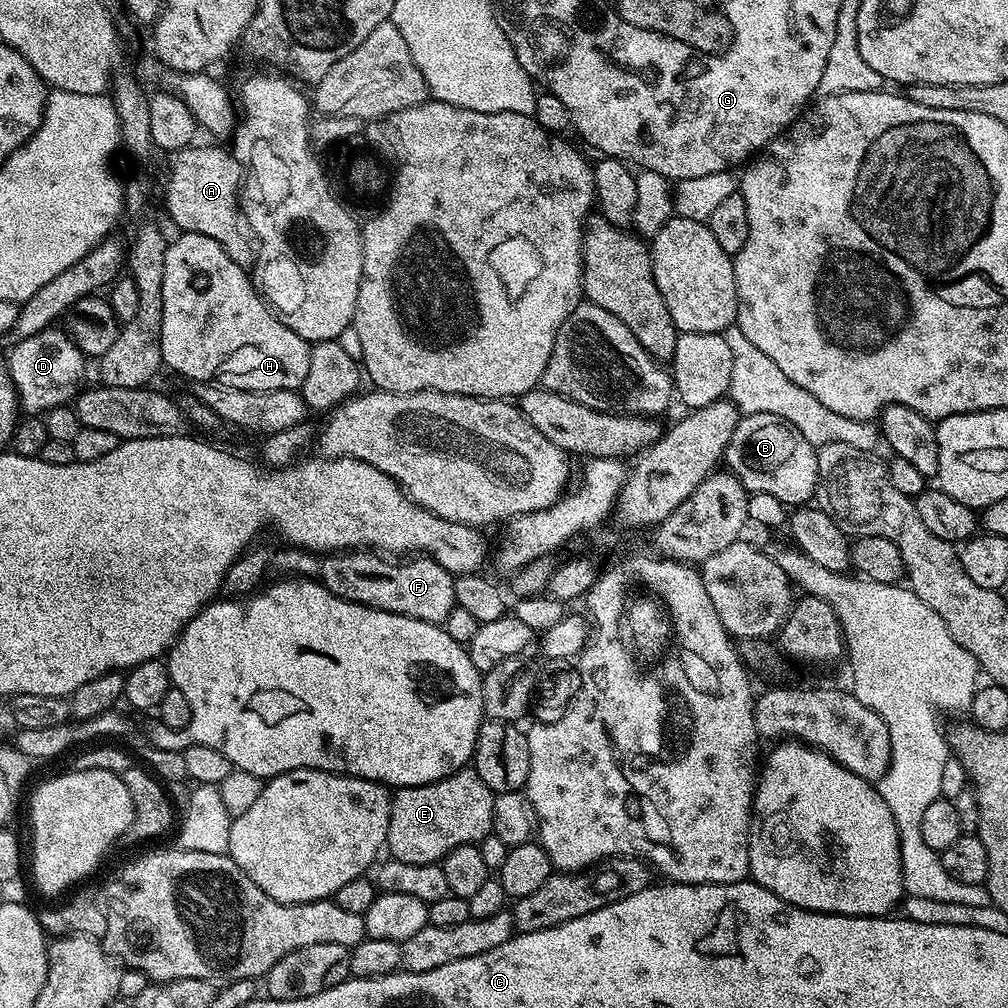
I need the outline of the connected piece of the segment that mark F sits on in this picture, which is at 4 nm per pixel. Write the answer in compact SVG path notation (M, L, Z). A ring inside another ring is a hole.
M368 550L328 554L320 561L318 579L326 586L326 590L330 590L330 594L343 600L390 614L409 616L427 624L443 625L450 610L456 607L453 573L447 572L440 563L423 554L405 559L408 560L405 564L395 564L392 560L395 559Z

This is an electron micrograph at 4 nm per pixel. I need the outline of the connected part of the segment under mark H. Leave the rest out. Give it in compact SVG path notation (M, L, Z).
M180 232L177 237L176 241L173 239L169 243L162 266L162 338L160 339L160 349L164 359L163 367L165 369L173 368L178 375L185 376L186 379L192 380L191 382L225 384L242 390L290 390L291 388L299 390L306 378L307 371L310 370L312 349L309 341L302 339L298 334L294 334L294 330L285 326L284 321L272 311L264 297L260 295L251 275L245 268L238 266L238 262L234 262L234 258L230 258L230 254L226 254L226 250L218 241L214 238L206 238L206 234L198 234L197 232Z

